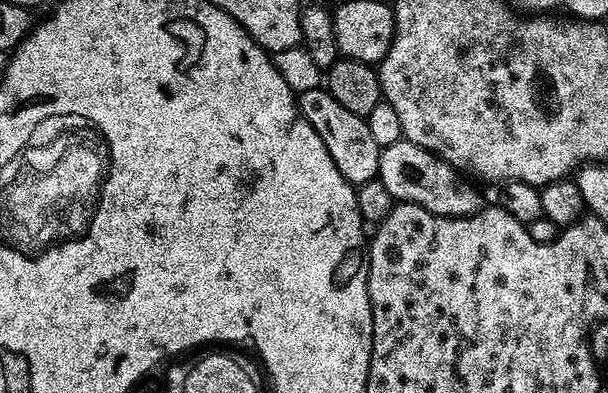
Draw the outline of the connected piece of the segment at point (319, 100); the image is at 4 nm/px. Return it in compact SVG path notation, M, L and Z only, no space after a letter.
M322 86L302 92L297 106L303 120L317 133L317 137L321 137L329 157L333 157L333 165L337 165L341 177L345 177L348 183L362 185L379 175L381 148L377 141L373 141L373 133L369 133L364 116L349 113L343 105L337 105L335 98Z

